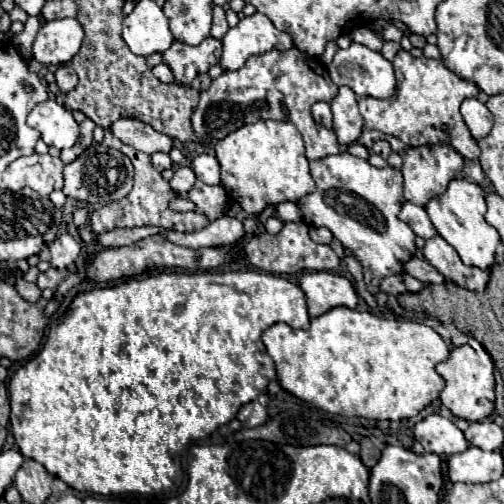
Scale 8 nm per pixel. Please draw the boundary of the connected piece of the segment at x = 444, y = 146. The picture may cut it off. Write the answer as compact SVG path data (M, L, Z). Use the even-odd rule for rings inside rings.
M442 140L436 144L426 144L426 146L408 146L402 154L404 166L404 198L412 204L424 206L428 200L432 200L438 194L444 194L448 188L448 182L454 180L464 166L464 158L452 148L450 140Z

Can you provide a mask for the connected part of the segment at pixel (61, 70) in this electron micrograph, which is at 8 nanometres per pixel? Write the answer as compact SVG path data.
M70 64L58 66L58 70L54 74L56 74L56 82L58 82L58 86L60 86L60 90L64 94L70 92L78 84L78 76L76 76L76 72L74 72L74 68Z

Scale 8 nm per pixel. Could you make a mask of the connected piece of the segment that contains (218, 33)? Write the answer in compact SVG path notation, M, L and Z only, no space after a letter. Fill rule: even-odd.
M214 6L214 22L212 22L212 36L222 38L228 32L228 22L226 22L226 12L222 6Z

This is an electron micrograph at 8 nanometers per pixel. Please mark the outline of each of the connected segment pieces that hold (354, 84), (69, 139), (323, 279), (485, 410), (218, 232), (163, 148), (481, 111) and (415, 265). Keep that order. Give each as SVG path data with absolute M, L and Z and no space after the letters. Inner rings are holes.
M352 42L346 50L338 50L334 54L334 60L328 66L328 72L330 72L330 78L334 80L336 86L348 86L358 96L390 98L396 92L396 80L394 80L392 62L388 62L380 52L370 50L368 46L362 46L362 44L356 44L356 42Z
M54 100L38 104L28 116L28 126L36 128L42 134L42 140L58 150L74 146L80 136L80 128L72 112Z
M306 272L300 276L298 284L308 298L308 312L312 318L336 306L358 306L356 288L346 276L334 272Z
M464 344L460 348L454 348L450 352L450 358L436 366L436 372L446 380L444 390L440 392L442 404L456 416L464 418L468 422L482 422L494 412L494 364L486 350L474 350L470 344Z
M220 216L220 218L212 220L210 226L200 232L192 232L192 234L180 232L178 234L176 230L168 230L168 232L160 232L160 236L172 244L182 244L182 246L198 250L198 248L206 248L206 246L236 244L244 236L244 228L238 218Z
M122 118L112 124L112 134L120 138L124 144L144 152L144 154L154 154L154 152L164 152L168 154L172 150L172 138L154 130L150 124L136 120L136 118Z
M464 100L462 102L462 116L476 140L484 138L494 124L494 116L480 100Z
M414 256L410 262L406 262L404 270L406 270L406 274L418 278L424 284L442 284L444 282L444 276L432 264L428 264L422 256L420 258Z

